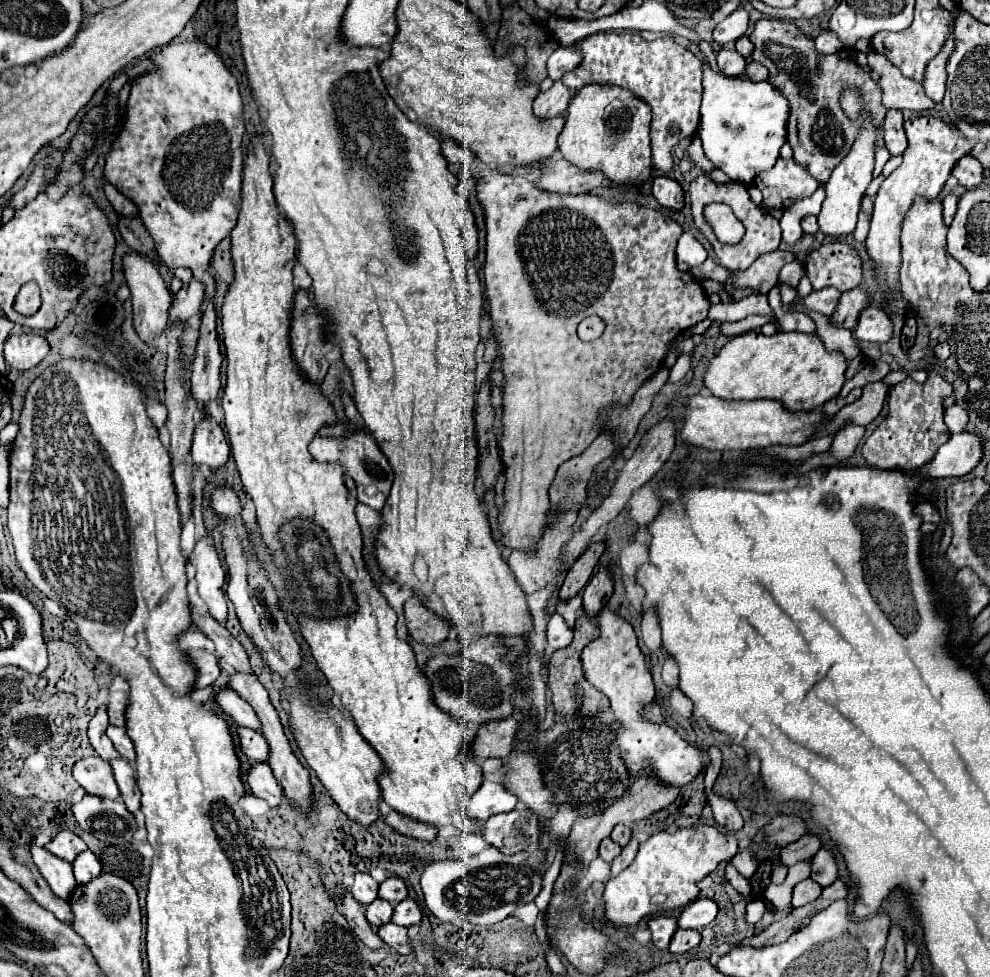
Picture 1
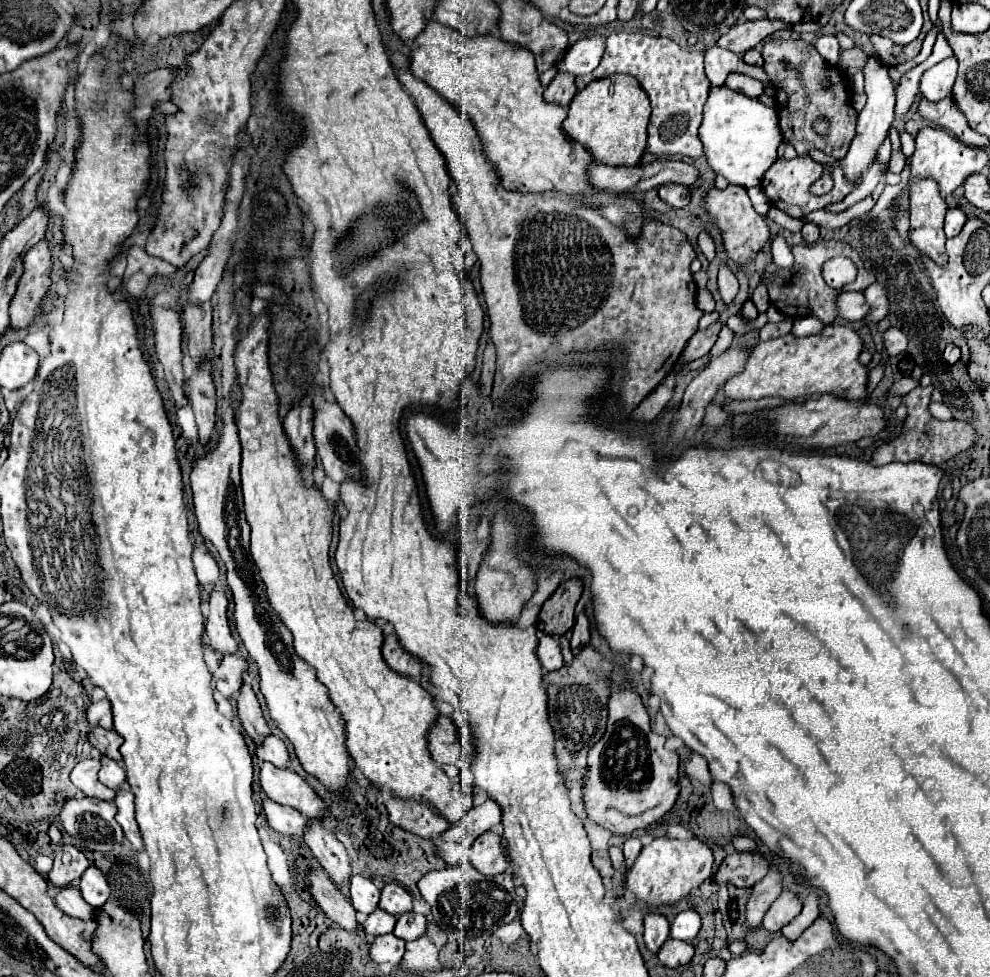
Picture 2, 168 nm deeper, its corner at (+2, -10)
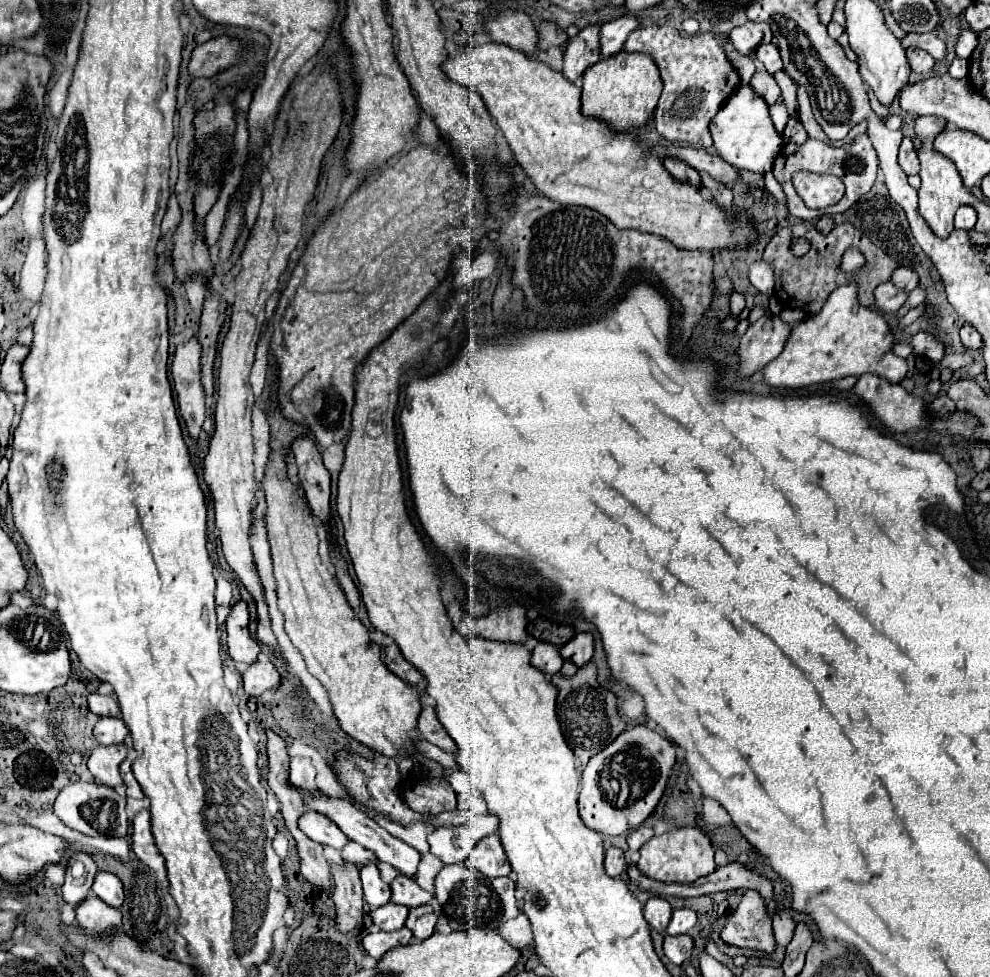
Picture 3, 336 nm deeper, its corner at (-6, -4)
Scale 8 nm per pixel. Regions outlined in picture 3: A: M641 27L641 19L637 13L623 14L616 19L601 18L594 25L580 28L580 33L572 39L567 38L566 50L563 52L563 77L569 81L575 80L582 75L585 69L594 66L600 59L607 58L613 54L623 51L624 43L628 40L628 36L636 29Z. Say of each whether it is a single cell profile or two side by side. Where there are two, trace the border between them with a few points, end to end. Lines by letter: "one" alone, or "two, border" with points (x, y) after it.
A: two, border (606, 20), (599, 28), (599, 49), (603, 57)

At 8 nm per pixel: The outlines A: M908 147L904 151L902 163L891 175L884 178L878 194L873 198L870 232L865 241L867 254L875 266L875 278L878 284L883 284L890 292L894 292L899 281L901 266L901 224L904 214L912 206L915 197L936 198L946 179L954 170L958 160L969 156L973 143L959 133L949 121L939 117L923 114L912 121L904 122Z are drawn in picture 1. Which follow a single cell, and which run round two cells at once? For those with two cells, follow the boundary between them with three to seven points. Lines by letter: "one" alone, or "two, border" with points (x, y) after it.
A: one

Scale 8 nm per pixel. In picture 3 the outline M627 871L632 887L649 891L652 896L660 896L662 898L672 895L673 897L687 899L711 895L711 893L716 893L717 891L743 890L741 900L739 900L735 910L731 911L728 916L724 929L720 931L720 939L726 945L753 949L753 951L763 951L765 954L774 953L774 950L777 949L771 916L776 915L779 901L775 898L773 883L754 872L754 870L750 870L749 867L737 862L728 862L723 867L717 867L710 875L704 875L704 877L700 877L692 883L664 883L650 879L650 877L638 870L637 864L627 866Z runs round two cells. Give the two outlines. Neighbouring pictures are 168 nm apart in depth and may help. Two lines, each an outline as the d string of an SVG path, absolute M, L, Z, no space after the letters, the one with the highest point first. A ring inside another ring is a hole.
M728 862L723 867L717 867L715 871L710 873L710 875L704 875L704 877L700 877L692 883L664 883L656 881L655 879L650 879L650 877L647 877L644 873L638 870L637 864L630 864L627 866L627 871L632 887L649 891L652 893L652 896L666 898L667 896L672 895L673 897L682 897L687 899L701 897L702 895L711 895L711 893L716 893L717 891L729 892L731 890L756 890L756 892L760 893L760 896L765 901L768 916L776 915L777 906L779 904L779 901L775 898L773 883L770 882L769 879L765 879L765 877L760 876L757 872L754 872L754 870L750 870L749 867L737 862Z
M745 890L735 910L731 911L720 939L726 945L774 953L777 943L773 922L768 916L765 901L756 890Z

